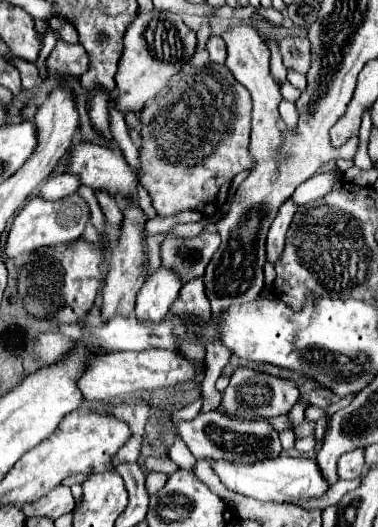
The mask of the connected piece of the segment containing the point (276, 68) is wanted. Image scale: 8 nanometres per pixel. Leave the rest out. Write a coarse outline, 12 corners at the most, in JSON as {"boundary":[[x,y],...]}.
{"boundary":[[266,41],[270,47],[270,73],[276,85],[288,81],[288,71],[280,61],[276,41]]}

